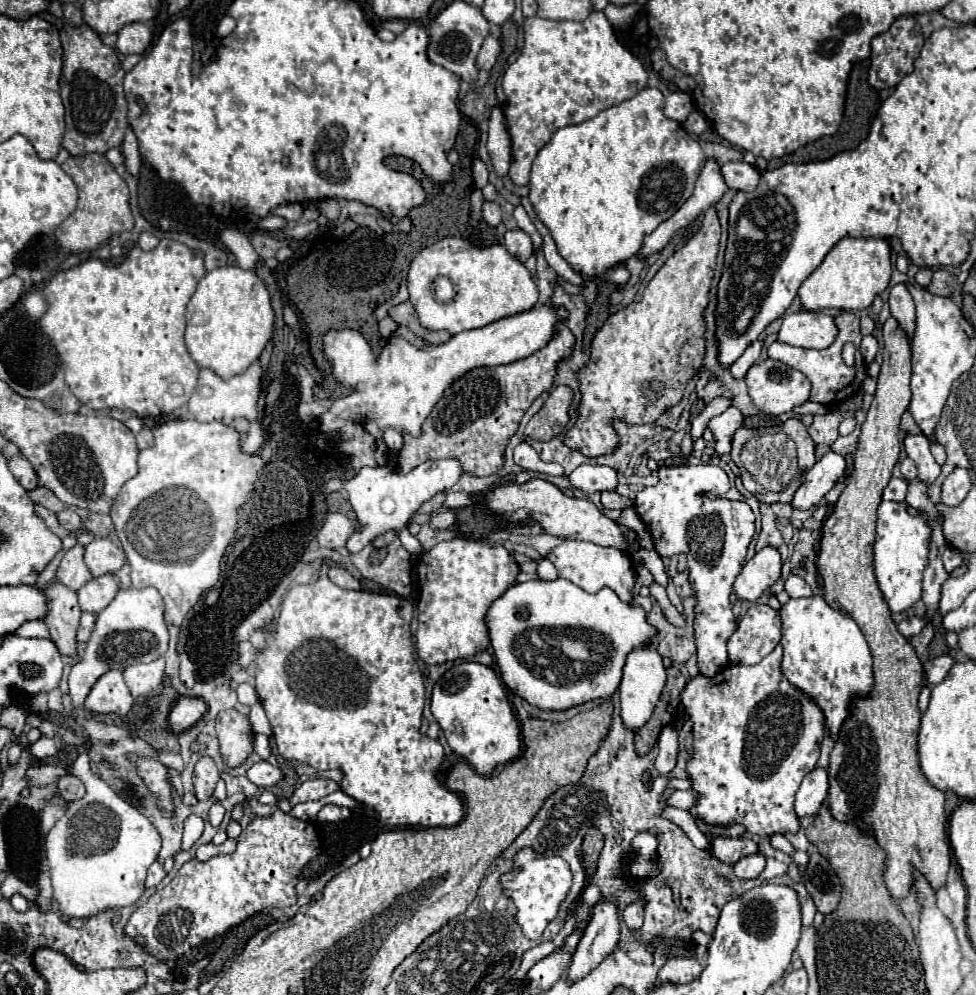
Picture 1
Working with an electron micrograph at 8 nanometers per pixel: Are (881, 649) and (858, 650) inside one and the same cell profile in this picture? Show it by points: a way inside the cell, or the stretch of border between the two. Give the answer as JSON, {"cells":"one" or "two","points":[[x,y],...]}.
{"cells":"two","points":[[828,605],[849,615],[858,624],[860,631],[862,631],[870,646],[873,676],[872,690],[869,697],[856,699],[852,705]]}

